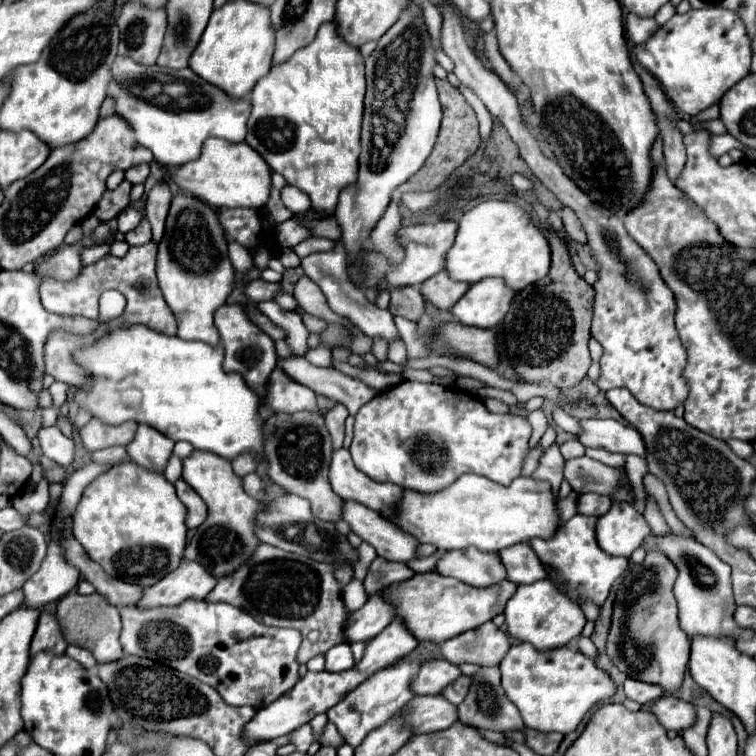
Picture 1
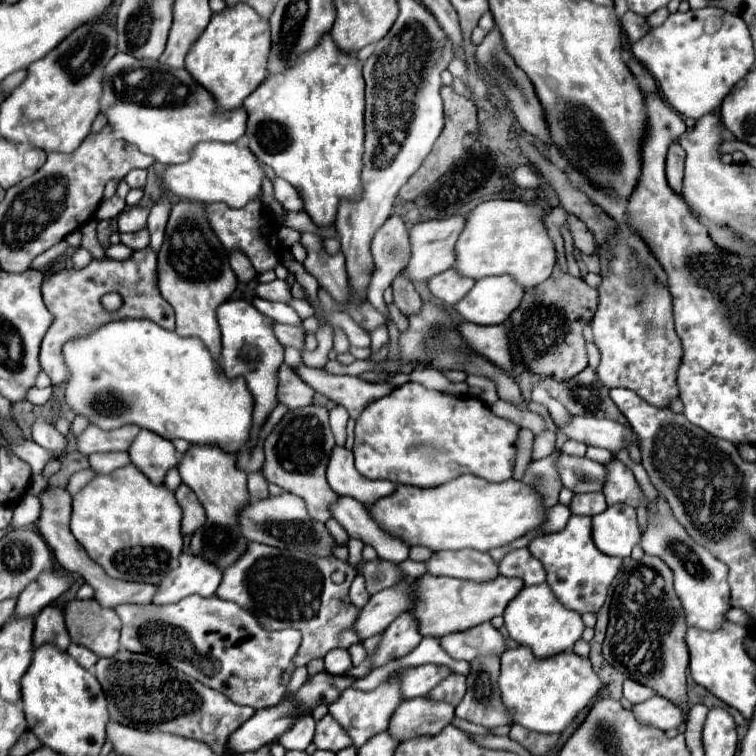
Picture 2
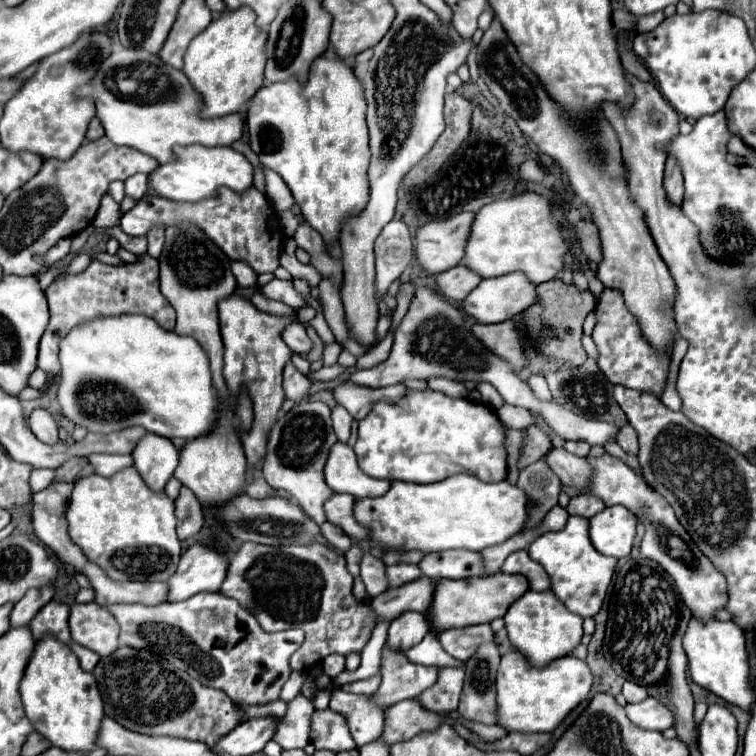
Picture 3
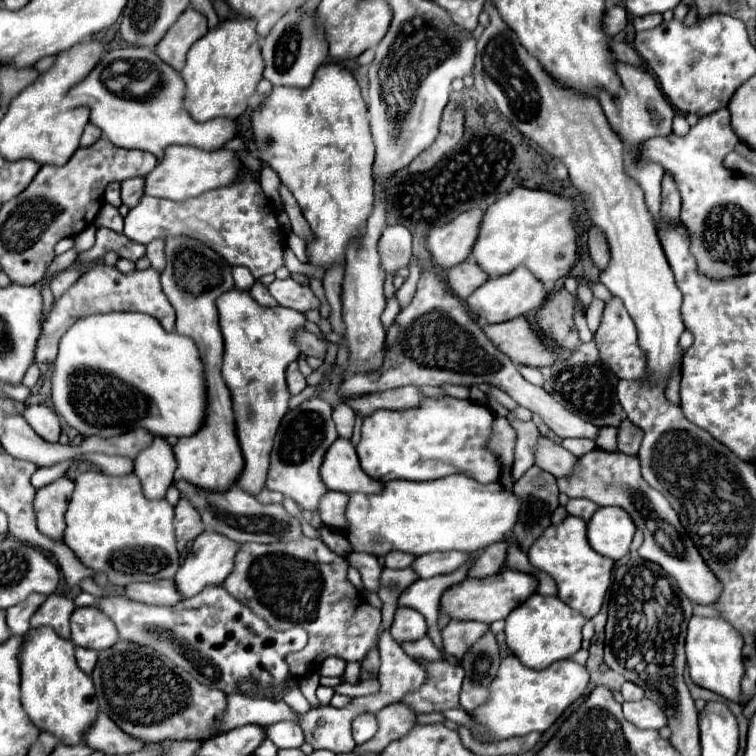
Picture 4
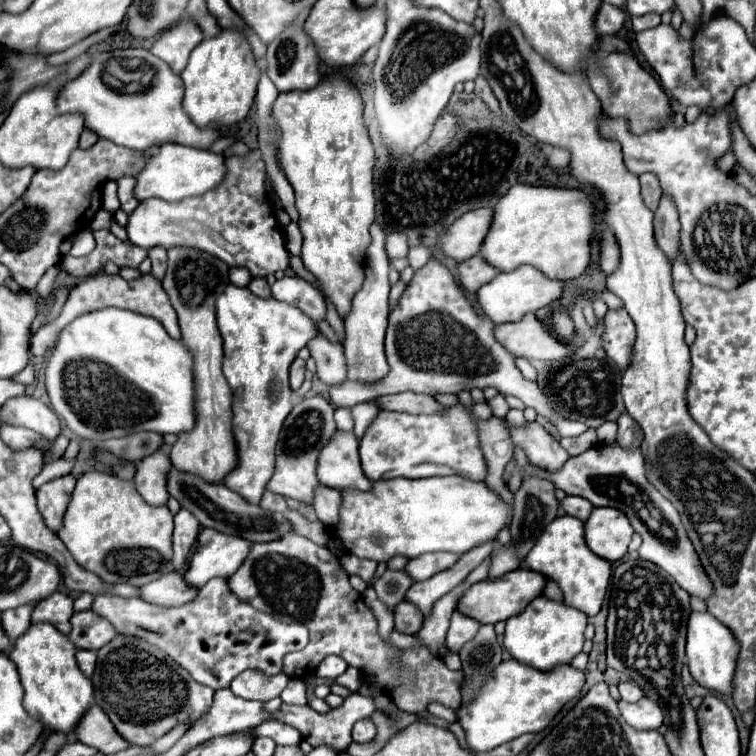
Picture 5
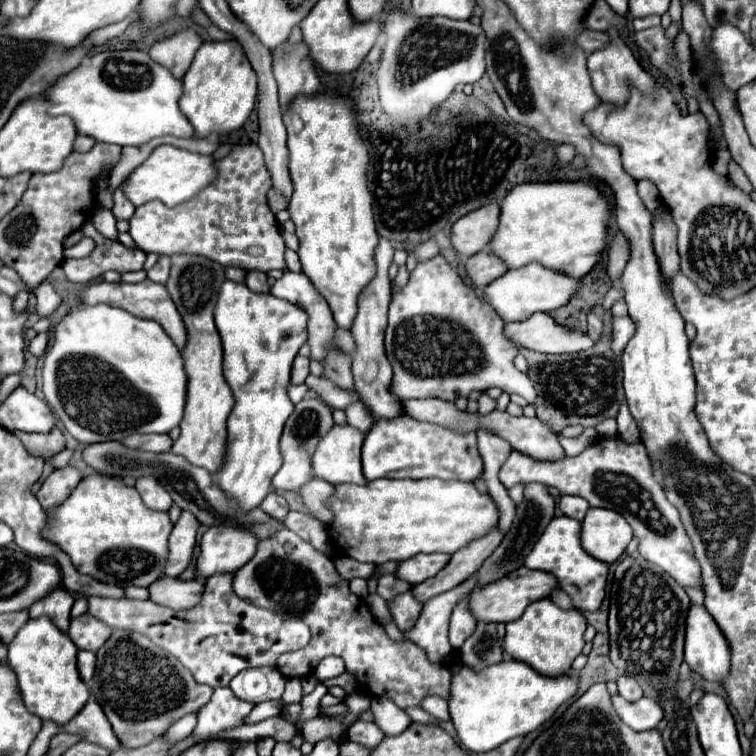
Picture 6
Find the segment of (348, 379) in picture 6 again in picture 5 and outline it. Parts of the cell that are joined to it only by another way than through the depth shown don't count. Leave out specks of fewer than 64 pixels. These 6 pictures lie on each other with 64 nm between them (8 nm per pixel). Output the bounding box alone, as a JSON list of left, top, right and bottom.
[308,336,348,384]

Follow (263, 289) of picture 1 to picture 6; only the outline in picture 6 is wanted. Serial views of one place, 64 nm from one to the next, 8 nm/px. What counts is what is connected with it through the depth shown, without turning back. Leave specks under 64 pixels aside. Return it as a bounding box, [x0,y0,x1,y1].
[270,270,338,362]

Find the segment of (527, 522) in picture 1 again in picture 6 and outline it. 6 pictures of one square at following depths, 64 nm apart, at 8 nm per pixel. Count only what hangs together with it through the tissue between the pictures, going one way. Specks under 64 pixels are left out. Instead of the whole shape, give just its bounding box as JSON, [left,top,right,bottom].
[326,480,498,564]

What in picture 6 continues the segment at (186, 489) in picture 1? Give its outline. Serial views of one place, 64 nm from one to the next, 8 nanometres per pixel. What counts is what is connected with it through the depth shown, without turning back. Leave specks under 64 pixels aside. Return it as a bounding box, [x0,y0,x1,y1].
[162,510,198,578]

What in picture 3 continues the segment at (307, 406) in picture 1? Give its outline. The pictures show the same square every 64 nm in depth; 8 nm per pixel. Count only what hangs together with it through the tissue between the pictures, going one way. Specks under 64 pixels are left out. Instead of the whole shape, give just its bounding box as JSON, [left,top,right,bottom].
[284,362,310,402]

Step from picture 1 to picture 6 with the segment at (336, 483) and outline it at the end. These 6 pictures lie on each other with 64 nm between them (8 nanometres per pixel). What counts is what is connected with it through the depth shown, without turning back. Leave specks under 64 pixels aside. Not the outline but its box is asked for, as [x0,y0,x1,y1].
[312,424,366,484]

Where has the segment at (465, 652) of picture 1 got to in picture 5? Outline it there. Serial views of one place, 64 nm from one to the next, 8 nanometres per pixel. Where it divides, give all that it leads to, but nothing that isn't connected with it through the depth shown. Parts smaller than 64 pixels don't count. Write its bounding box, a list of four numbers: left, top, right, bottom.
[448,610,480,652]

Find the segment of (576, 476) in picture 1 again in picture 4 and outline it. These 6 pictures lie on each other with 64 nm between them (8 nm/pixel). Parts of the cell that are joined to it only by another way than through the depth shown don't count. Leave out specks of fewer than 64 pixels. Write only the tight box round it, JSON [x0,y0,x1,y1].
[534,436,576,476]

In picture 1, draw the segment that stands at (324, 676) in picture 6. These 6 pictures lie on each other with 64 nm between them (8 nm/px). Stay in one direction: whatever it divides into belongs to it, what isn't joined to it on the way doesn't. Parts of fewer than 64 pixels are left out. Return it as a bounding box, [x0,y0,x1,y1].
[326,644,354,672]

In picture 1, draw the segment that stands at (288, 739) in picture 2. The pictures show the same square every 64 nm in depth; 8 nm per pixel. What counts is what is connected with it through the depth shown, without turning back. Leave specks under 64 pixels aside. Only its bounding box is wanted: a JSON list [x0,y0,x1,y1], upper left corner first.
[290,724,314,753]

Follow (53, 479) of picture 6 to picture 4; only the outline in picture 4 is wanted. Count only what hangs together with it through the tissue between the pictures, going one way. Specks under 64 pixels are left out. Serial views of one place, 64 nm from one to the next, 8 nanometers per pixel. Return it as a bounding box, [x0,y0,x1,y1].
[34,476,74,540]

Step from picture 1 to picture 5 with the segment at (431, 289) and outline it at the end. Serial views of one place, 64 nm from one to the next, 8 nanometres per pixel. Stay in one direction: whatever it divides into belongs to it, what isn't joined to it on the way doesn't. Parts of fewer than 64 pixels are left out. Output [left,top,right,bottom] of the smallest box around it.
[458,254,500,294]

